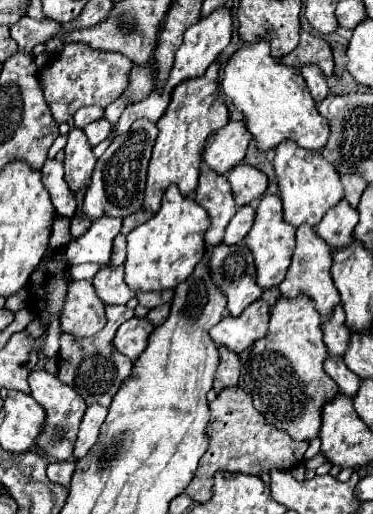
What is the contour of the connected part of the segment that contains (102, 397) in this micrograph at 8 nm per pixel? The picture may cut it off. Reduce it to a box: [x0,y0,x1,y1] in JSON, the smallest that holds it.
[57,306,135,408]

